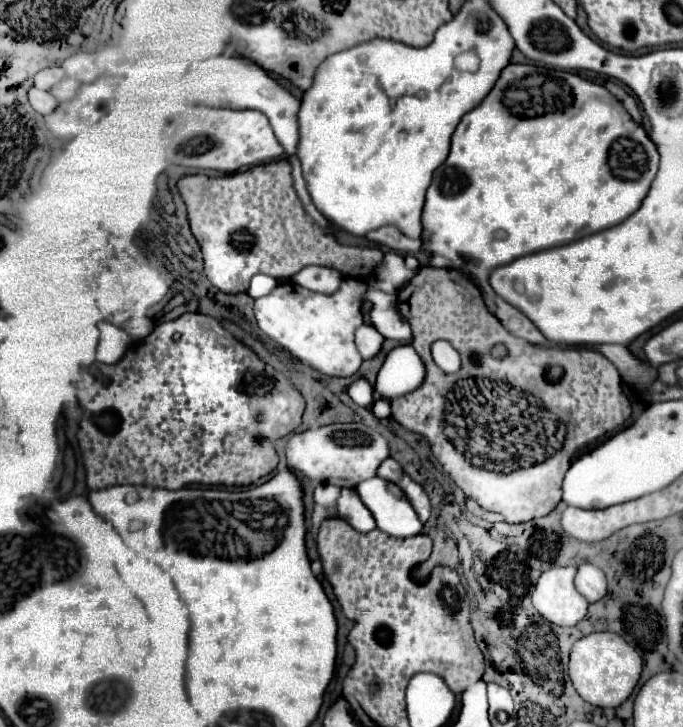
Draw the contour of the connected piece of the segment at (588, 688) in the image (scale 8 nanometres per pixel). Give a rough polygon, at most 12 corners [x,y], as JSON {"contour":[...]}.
{"contour":[[613,632],[573,644],[569,676],[601,708],[621,706],[643,670]]}

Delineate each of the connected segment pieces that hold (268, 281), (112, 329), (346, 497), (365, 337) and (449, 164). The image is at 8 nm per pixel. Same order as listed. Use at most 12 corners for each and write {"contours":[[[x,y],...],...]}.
{"contours":[[[267,274],[251,278],[247,288],[253,300],[267,296],[277,280]],[[99,322],[97,360],[119,362],[133,340],[121,328]],[[352,488],[337,500],[340,518],[359,532],[375,530],[375,520]],[[371,326],[357,328],[355,344],[365,360],[377,356],[383,336]],[[509,64],[423,248],[491,268],[623,222],[657,146],[605,86]]]}

